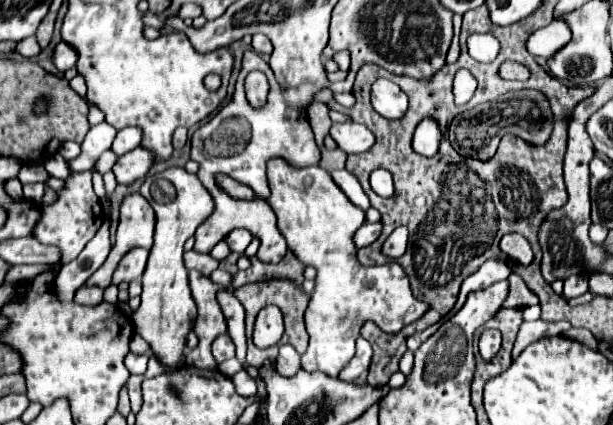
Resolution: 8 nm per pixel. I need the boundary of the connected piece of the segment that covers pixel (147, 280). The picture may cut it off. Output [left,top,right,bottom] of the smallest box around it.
[132,168,214,366]

